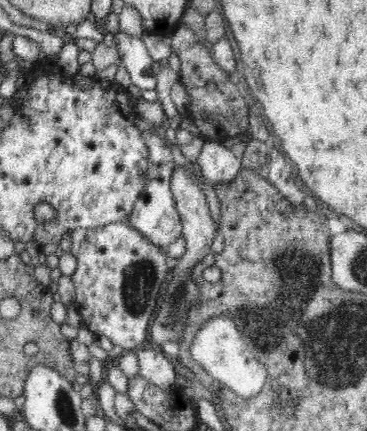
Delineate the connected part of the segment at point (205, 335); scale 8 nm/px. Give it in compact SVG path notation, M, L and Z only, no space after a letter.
M224 314L216 315L201 326L195 337L190 353L194 361L209 374L209 381L221 382L242 398L250 398L262 390L266 384L266 367L255 359L234 319Z

